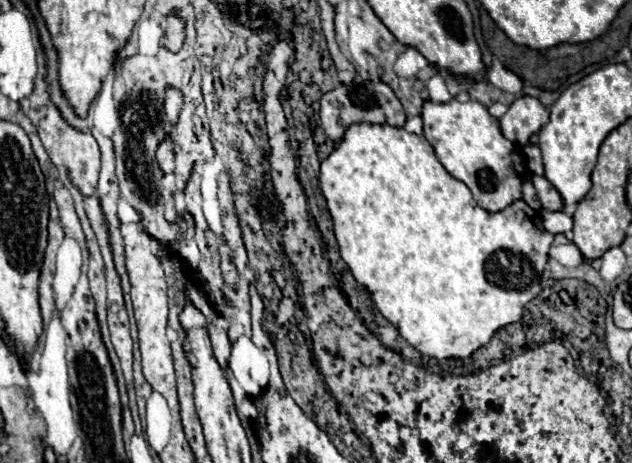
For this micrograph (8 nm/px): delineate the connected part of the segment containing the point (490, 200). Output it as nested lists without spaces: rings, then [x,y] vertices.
[[[424,101],[422,105],[424,137],[432,145],[436,159],[446,167],[446,171],[464,181],[472,191],[476,203],[488,211],[502,211],[510,203],[522,197],[524,165],[520,161],[520,149],[508,141],[488,109],[478,101],[458,101],[448,103]]]

